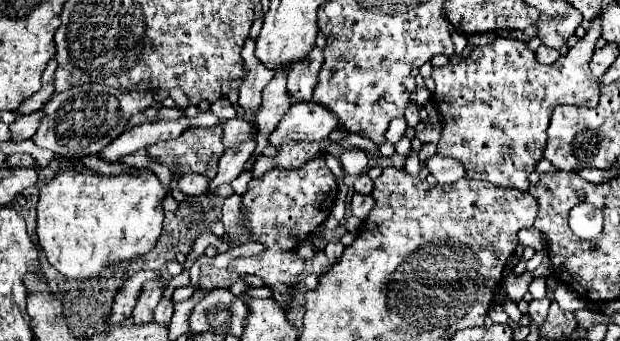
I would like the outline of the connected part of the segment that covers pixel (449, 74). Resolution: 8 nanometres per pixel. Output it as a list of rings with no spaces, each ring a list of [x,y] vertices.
[[[599,17],[593,19],[591,31],[553,65],[537,63],[527,43],[497,37],[489,45],[473,49],[467,59],[435,67],[433,99],[443,121],[437,153],[459,159],[471,179],[527,191],[529,175],[543,159],[553,107],[595,107],[599,103],[599,81],[589,71],[597,39]]]

